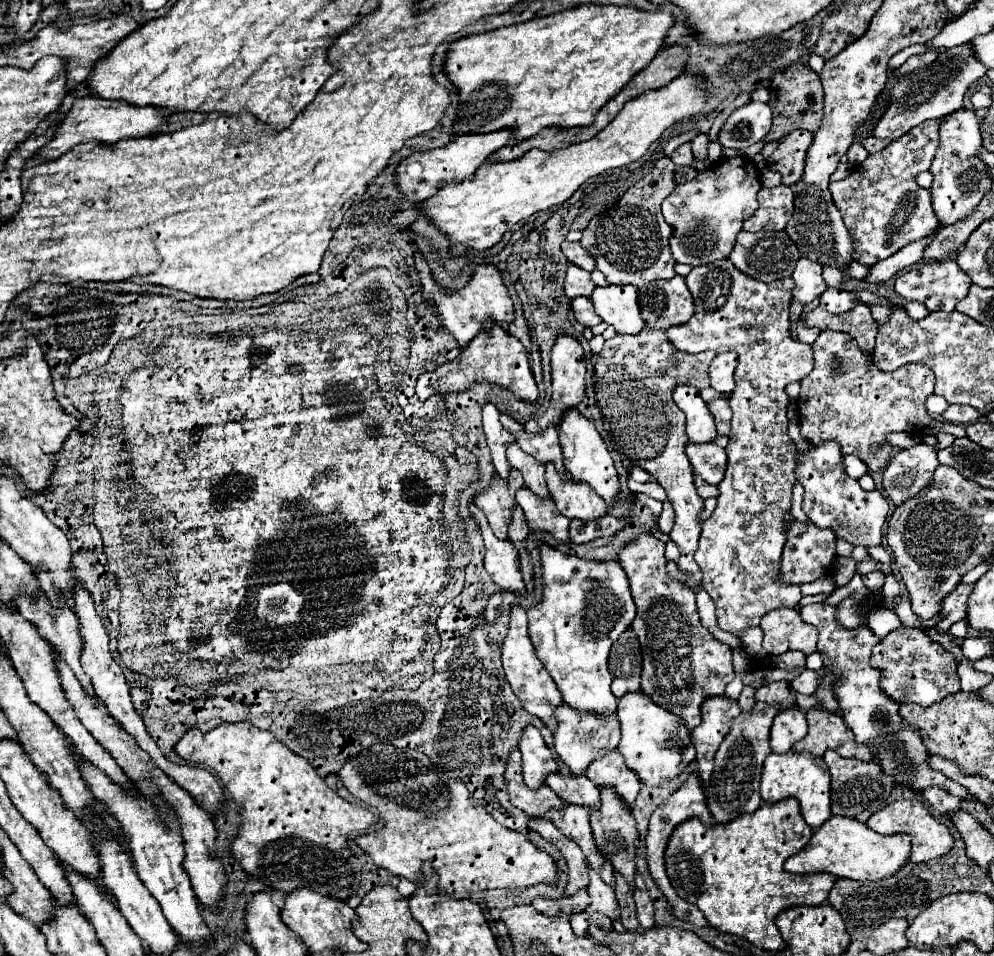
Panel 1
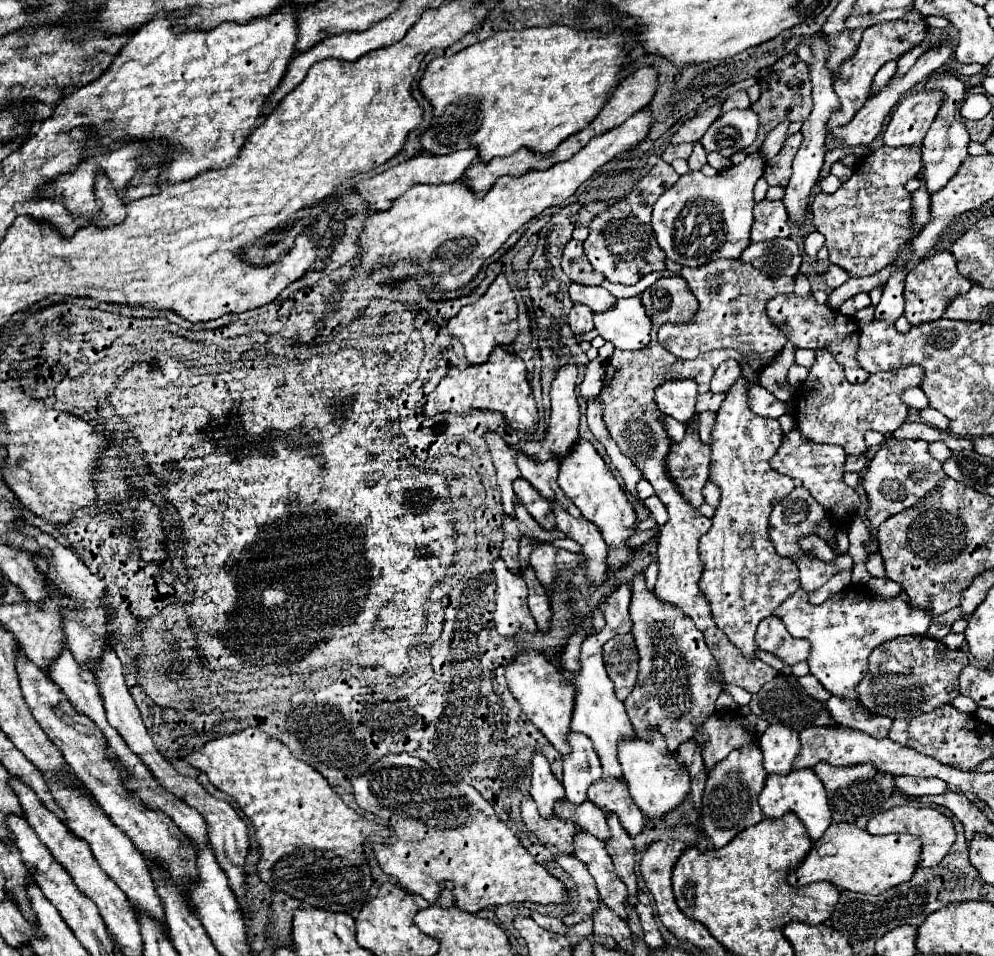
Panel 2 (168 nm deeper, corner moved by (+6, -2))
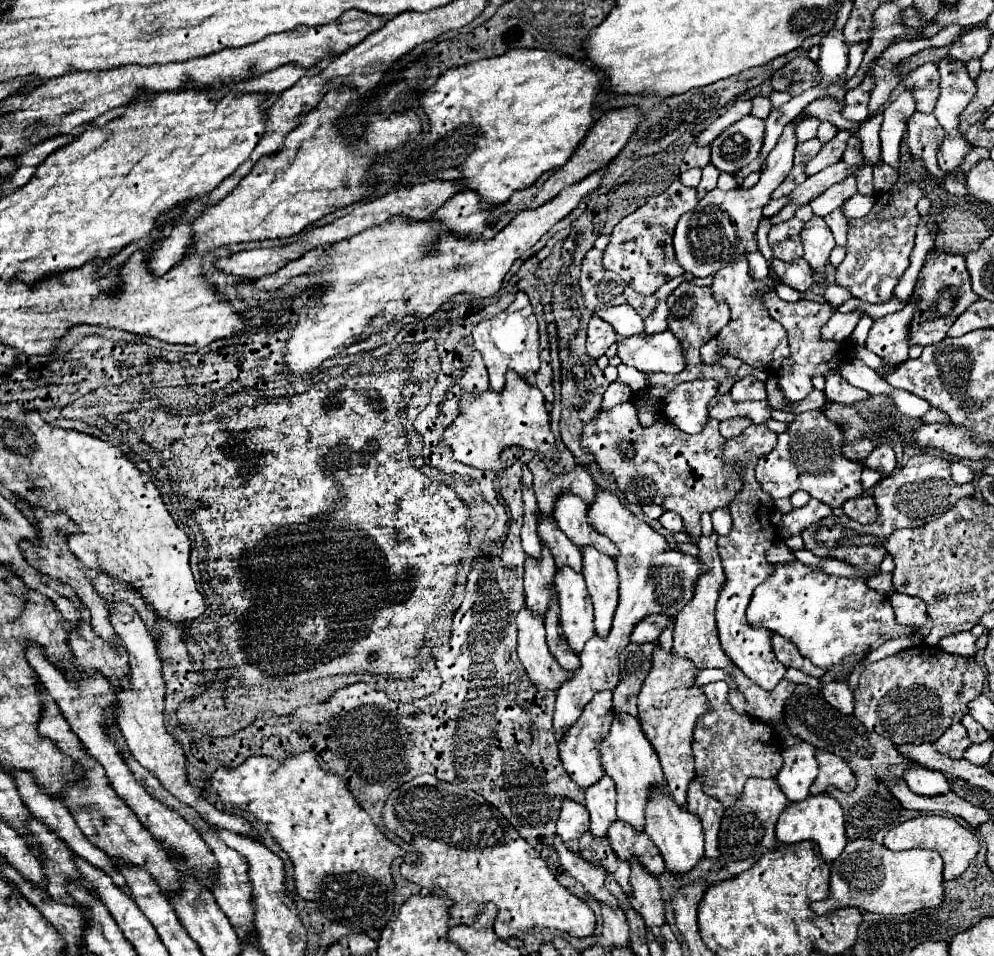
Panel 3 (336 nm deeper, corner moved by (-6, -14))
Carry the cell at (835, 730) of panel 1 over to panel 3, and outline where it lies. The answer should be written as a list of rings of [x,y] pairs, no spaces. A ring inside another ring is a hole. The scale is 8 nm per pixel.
[[[816,750],[816,760],[820,764],[820,772],[818,772],[816,780],[812,782],[810,794],[820,794],[828,786],[836,786],[846,792],[854,790],[856,776],[852,774],[852,768],[848,766],[848,762],[844,762],[844,758],[836,756],[836,754],[828,754],[824,750]]]

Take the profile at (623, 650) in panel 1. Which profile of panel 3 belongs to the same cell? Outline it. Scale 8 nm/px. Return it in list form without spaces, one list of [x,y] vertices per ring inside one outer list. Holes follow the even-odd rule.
[[[628,644],[626,650],[620,654],[620,682],[614,688],[614,710],[616,712],[626,712],[632,716],[638,716],[638,708],[636,708],[636,696],[640,692],[640,686],[644,682],[644,678],[650,672],[652,666],[652,650],[656,644]]]

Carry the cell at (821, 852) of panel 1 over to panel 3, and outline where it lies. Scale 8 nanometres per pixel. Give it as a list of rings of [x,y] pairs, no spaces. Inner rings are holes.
[[[850,840],[830,866],[830,894],[826,900],[812,902],[816,914],[854,906],[878,914],[910,914],[942,902],[942,858],[934,850],[892,852],[874,840]]]

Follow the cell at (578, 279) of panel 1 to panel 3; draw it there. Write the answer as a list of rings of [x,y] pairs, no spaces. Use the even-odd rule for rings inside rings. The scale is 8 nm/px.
[[[610,306],[608,310],[598,310],[596,316],[606,320],[608,324],[612,324],[612,328],[620,336],[632,336],[632,334],[640,334],[644,330],[644,322],[642,322],[640,314],[636,314],[636,310],[632,310],[632,306]]]

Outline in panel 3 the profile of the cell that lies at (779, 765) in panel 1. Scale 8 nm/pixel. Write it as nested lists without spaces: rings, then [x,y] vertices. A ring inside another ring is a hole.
[[[828,794],[808,796],[804,802],[790,802],[776,824],[776,838],[784,844],[794,844],[802,840],[814,840],[820,846],[820,854],[826,862],[834,862],[840,852],[844,850],[848,838],[844,832],[844,816],[842,808],[834,798],[828,798]]]

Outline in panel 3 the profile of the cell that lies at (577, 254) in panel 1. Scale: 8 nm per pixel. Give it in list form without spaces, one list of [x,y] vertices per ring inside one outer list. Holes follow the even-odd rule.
[[[592,248],[582,260],[580,272],[580,290],[586,308],[600,310],[616,304],[630,304],[640,316],[648,316],[656,308],[654,296],[636,294],[618,274],[612,274],[602,268],[602,252]]]

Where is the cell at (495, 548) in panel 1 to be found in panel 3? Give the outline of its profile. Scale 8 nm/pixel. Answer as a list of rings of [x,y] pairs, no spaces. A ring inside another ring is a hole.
[[[522,606],[516,614],[516,624],[518,658],[526,668],[530,680],[538,686],[540,692],[556,690],[564,680],[568,680],[568,672],[560,668],[560,664],[548,650],[542,616],[532,614],[528,606]]]

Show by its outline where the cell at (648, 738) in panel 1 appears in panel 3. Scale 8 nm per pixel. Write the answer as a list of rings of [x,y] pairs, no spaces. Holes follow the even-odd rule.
[[[666,782],[662,786],[660,784],[652,786],[652,790],[648,792],[644,832],[658,846],[658,850],[666,862],[666,868],[672,874],[690,870],[704,856],[704,834],[702,834],[700,818],[696,818],[696,814],[688,814],[686,806],[676,806],[676,802],[670,798]]]

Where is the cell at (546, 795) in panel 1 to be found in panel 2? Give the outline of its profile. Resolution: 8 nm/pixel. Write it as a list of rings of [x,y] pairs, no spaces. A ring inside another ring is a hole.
[[[526,798],[520,808],[524,824],[542,840],[544,846],[556,846],[550,848],[554,854],[574,854],[574,836],[578,834],[578,830],[576,826],[572,826],[572,822],[564,822],[556,816],[550,820],[542,818],[532,798]]]

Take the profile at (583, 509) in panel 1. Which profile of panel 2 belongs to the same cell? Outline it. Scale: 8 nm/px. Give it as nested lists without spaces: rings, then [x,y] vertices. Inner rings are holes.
[[[554,506],[554,516],[558,530],[564,532],[566,538],[582,546],[582,560],[588,570],[586,578],[592,588],[598,588],[606,578],[606,542],[600,538],[596,526],[592,526],[584,518],[576,520],[560,506]]]

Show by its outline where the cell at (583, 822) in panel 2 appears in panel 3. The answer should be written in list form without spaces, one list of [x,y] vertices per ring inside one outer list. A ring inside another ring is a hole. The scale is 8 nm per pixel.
[[[584,832],[578,840],[580,844],[580,854],[590,860],[596,862],[600,866],[604,866],[608,872],[614,874],[616,882],[622,886],[622,890],[628,894],[630,884],[628,884],[628,876],[630,876],[630,862],[628,860],[620,860],[616,856],[616,852],[612,850],[608,838],[592,838],[590,832]]]

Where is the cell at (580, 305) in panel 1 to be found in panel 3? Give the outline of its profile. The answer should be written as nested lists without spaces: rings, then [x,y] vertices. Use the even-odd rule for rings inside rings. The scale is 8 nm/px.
[[[592,316],[590,324],[588,324],[588,340],[586,340],[586,354],[592,358],[602,356],[614,342],[618,340],[618,334],[612,330],[612,326],[608,326],[608,322],[604,322],[598,316]]]

